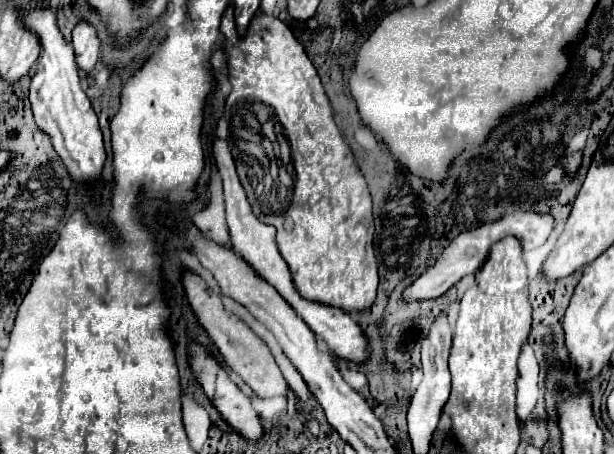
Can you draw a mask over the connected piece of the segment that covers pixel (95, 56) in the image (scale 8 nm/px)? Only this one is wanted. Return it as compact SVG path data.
M82 19L72 31L72 43L74 43L78 67L92 71L100 59L100 39L98 39L94 25L90 25L86 19Z

